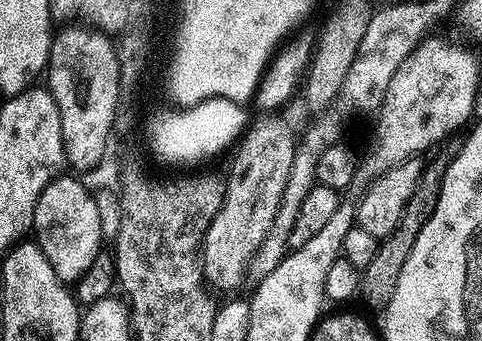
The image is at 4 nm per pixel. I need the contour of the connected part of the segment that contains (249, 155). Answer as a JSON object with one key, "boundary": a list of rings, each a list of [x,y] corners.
{"boundary":[[[262,116],[256,123],[252,122],[242,137],[235,143],[236,155],[232,158],[232,167],[228,170],[228,178],[224,182],[224,199],[218,212],[211,221],[204,240],[201,243],[200,267],[205,283],[226,292],[236,289],[244,280],[244,276],[256,254],[265,242],[274,222],[280,218],[280,206],[284,202],[284,190],[288,179],[294,173],[292,165],[296,162],[296,142],[293,132],[284,124],[283,117]]]}

